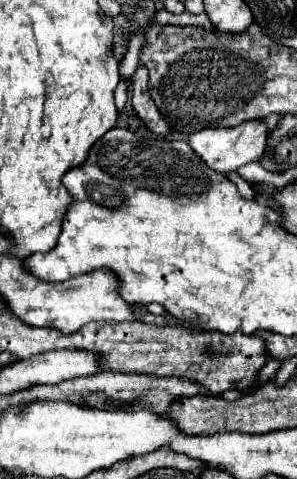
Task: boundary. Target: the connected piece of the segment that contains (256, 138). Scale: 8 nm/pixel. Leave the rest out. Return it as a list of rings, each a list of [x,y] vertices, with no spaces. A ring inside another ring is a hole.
[[[251,119],[249,123],[241,123],[237,127],[207,127],[205,131],[197,131],[189,137],[189,145],[211,169],[219,173],[229,173],[229,171],[237,171],[247,163],[261,161],[267,147],[267,135],[269,135],[269,129],[265,121]]]

